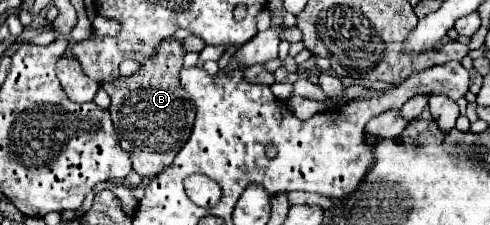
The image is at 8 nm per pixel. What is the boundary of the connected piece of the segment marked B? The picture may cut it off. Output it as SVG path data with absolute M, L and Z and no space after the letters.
M169 38L161 42L155 58L141 64L133 76L103 84L105 92L111 96L109 112L121 148L131 156L133 170L143 178L153 178L161 170L165 170L191 134L195 112L191 102L187 100L189 96L179 84L183 56L185 50L181 48L181 42Z

